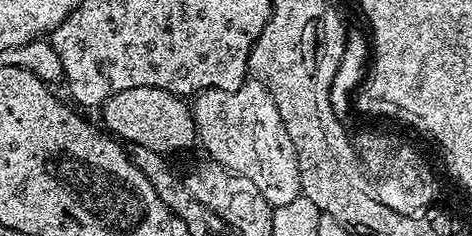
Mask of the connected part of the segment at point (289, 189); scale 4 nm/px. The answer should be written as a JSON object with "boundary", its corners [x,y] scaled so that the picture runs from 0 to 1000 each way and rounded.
{"boundary":[[[523,347],[513,373],[500,373],[494,390],[449,373],[424,394],[407,428],[405,470],[424,606],[426,593],[434,606],[434,627],[443,640],[441,657],[481,720],[498,737],[515,737],[515,754],[532,754],[532,771],[549,788],[549,805],[566,835],[572,864],[581,873],[606,864],[627,831],[640,826],[638,725],[629,682],[629,640],[617,602],[617,568],[608,559],[608,534],[591,483],[591,449],[583,415],[549,347]]]}

